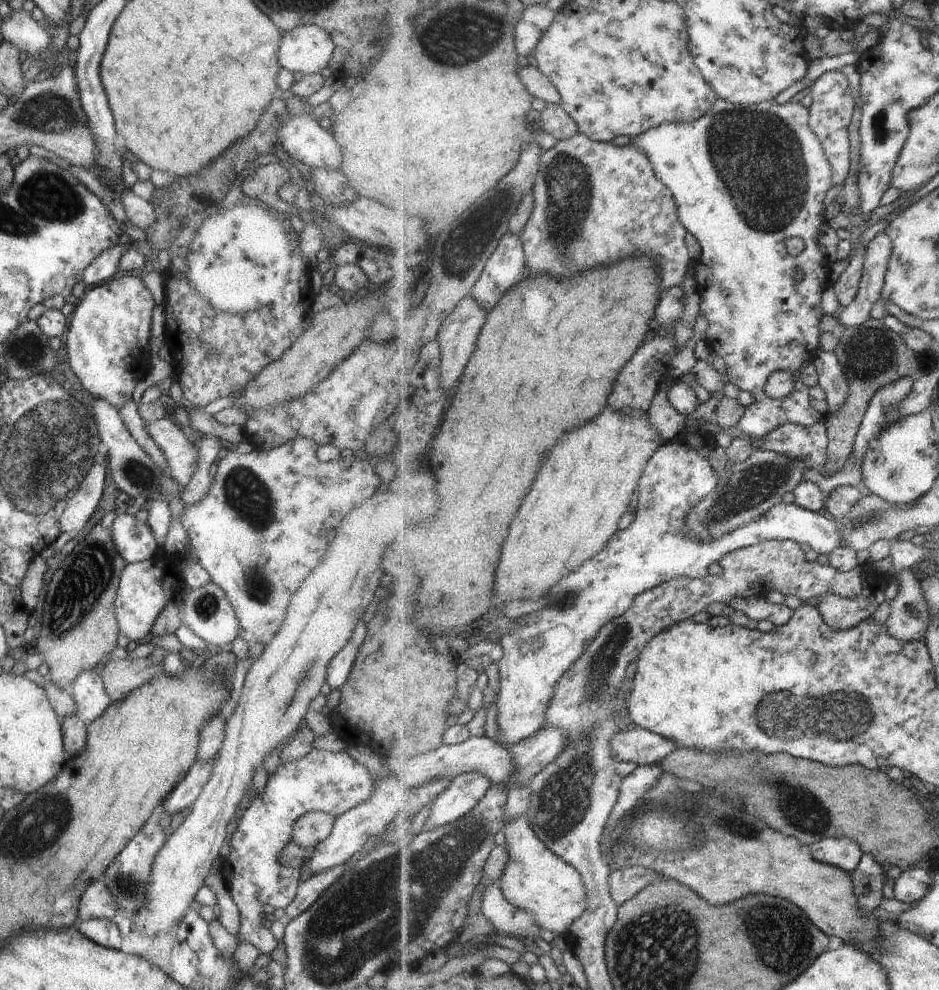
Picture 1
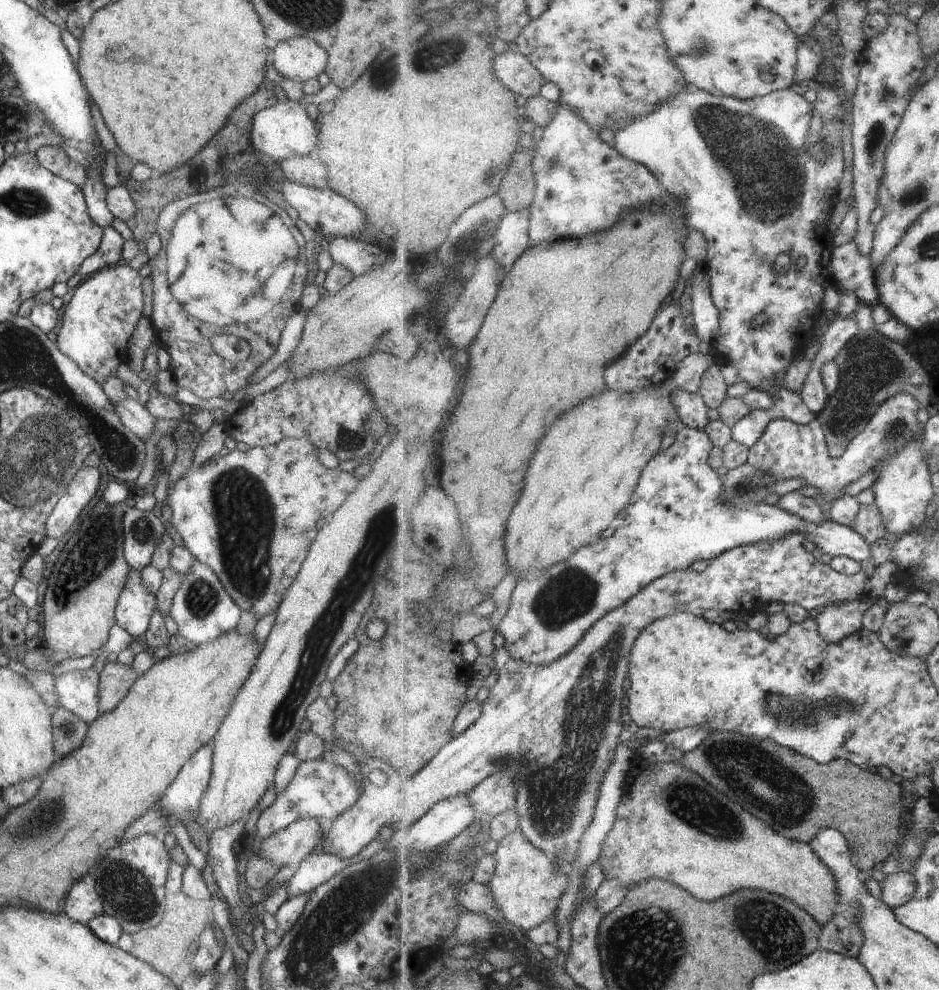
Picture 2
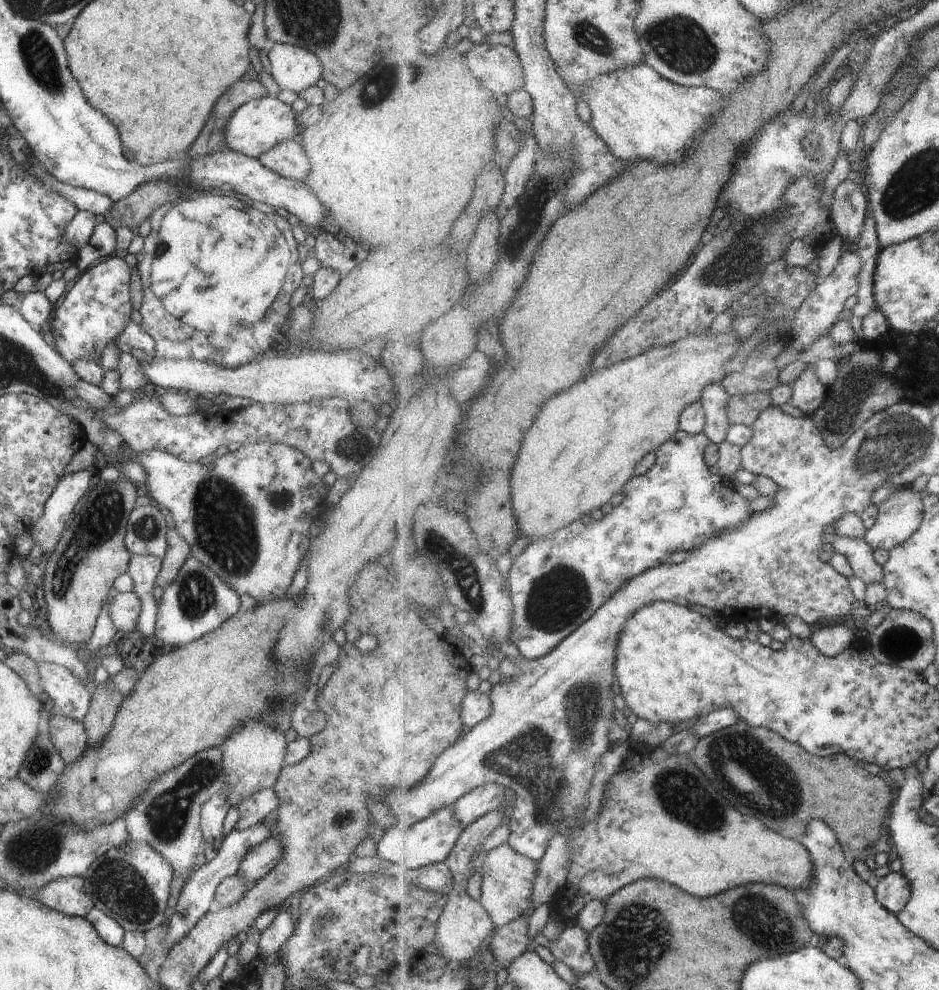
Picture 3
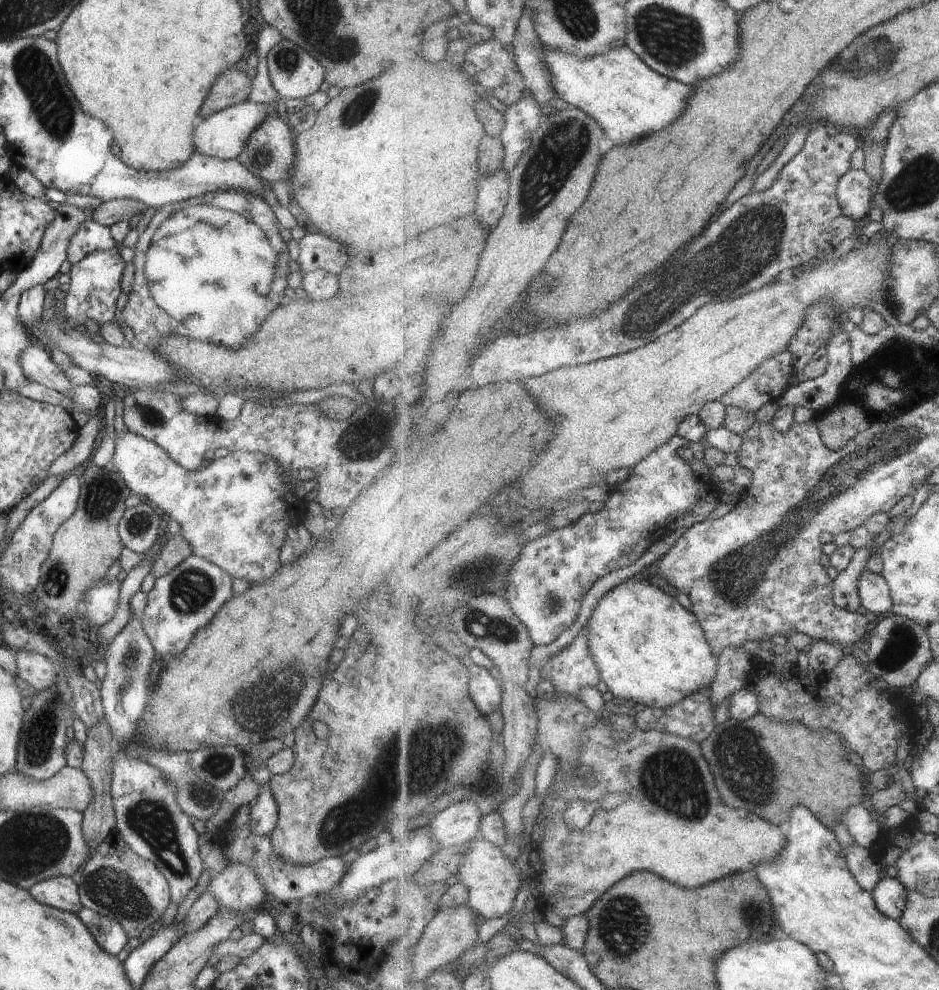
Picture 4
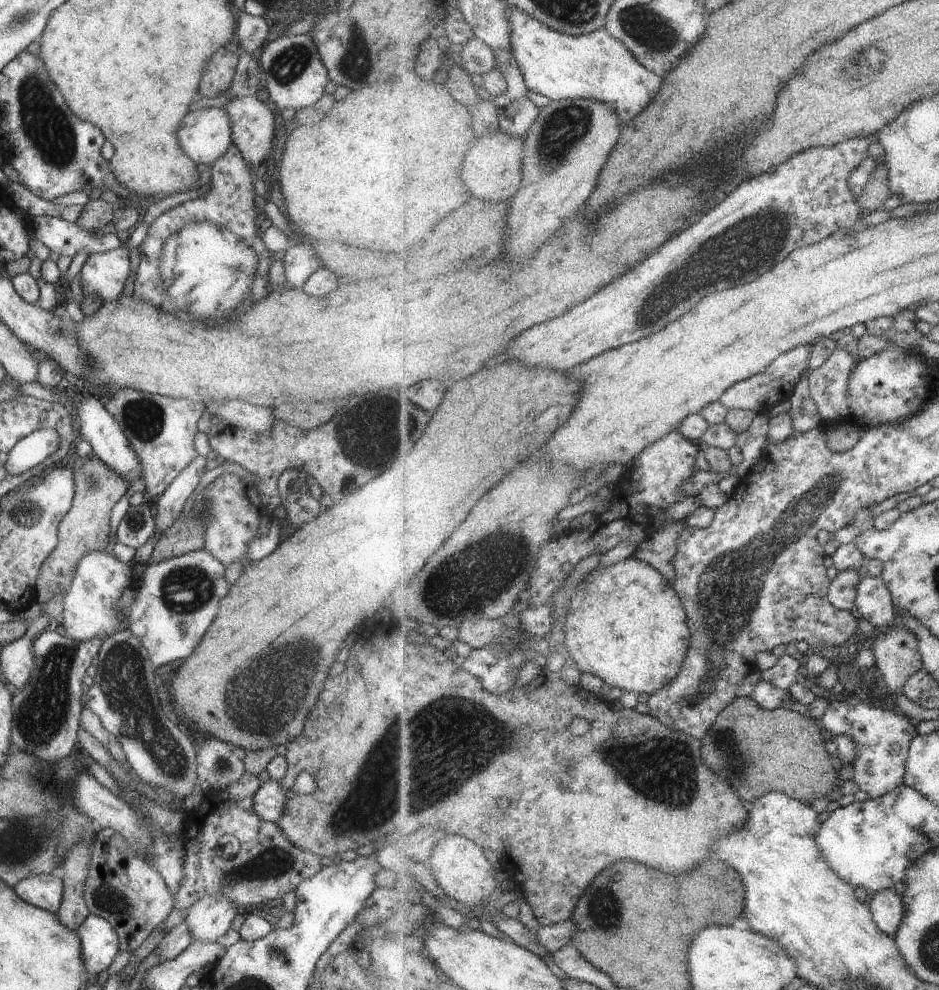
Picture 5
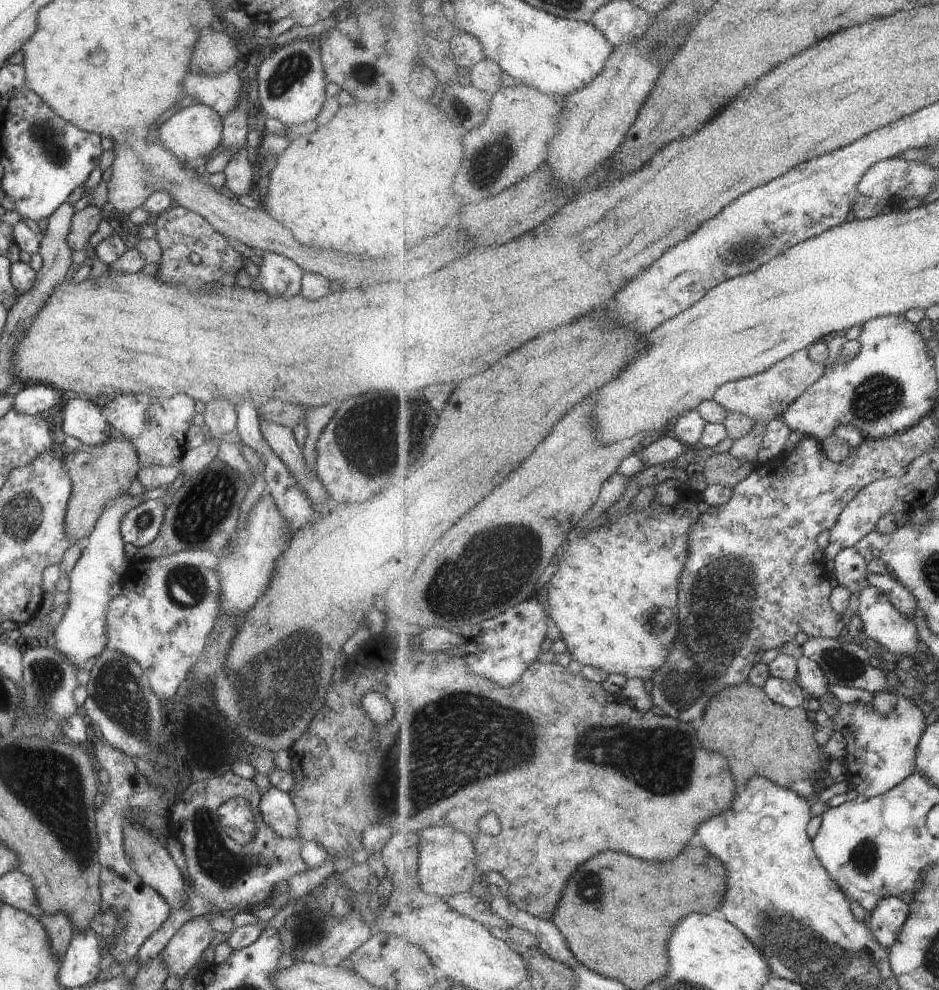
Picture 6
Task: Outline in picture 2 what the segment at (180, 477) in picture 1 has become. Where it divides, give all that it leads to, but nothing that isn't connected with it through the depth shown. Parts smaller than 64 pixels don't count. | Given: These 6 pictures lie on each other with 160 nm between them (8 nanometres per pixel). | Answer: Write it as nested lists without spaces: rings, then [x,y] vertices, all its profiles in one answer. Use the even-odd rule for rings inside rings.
[[[126,397],[119,402],[111,402],[111,406],[126,430],[141,440],[150,436],[155,418],[145,410],[141,403]]]

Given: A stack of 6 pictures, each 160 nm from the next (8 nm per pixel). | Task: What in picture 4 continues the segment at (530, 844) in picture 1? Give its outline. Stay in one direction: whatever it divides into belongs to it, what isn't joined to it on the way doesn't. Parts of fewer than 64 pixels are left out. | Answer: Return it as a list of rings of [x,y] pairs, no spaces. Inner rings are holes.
[[[484,838],[471,842],[472,847],[464,853],[466,860],[458,870],[458,880],[469,890],[469,905],[480,918],[503,918],[513,906],[521,888],[521,870],[505,853],[502,847],[494,846]]]

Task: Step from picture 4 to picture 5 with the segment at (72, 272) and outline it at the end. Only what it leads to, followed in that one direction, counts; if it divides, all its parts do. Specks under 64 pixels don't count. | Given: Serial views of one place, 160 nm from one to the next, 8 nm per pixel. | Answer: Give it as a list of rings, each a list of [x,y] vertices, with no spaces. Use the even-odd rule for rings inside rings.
[[[123,245],[102,253],[88,254],[78,271],[82,294],[90,294],[103,303],[117,298],[121,293],[125,279],[129,274],[129,251]]]

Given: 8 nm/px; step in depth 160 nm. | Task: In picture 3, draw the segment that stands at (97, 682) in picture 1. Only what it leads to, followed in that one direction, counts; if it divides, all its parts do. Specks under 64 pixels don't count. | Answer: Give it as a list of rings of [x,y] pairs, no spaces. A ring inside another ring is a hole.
[[[55,663],[37,666],[42,692],[53,700],[55,709],[66,717],[81,721],[87,712],[92,690],[64,666]]]

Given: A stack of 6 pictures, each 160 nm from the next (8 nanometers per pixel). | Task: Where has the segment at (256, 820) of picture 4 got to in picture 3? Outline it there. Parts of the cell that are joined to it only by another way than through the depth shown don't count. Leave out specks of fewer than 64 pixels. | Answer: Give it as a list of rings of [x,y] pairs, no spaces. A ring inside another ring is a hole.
[[[263,818],[263,820],[245,830],[238,831],[233,829],[222,838],[222,843],[219,850],[215,853],[215,857],[198,866],[184,882],[174,906],[175,912],[172,913],[167,921],[168,933],[164,938],[165,944],[175,944],[189,932],[189,929],[207,912],[207,907],[213,900],[214,890],[219,882],[230,874],[235,873],[238,869],[238,864],[244,859],[247,851],[271,835],[272,831],[273,829],[264,823]]]

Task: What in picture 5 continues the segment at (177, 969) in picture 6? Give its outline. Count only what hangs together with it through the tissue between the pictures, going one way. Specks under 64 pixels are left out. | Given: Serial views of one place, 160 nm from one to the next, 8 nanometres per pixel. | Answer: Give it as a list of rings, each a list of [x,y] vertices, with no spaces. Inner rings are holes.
[[[208,894],[188,906],[184,921],[190,930],[192,941],[217,941],[231,924],[241,907],[222,894]]]

